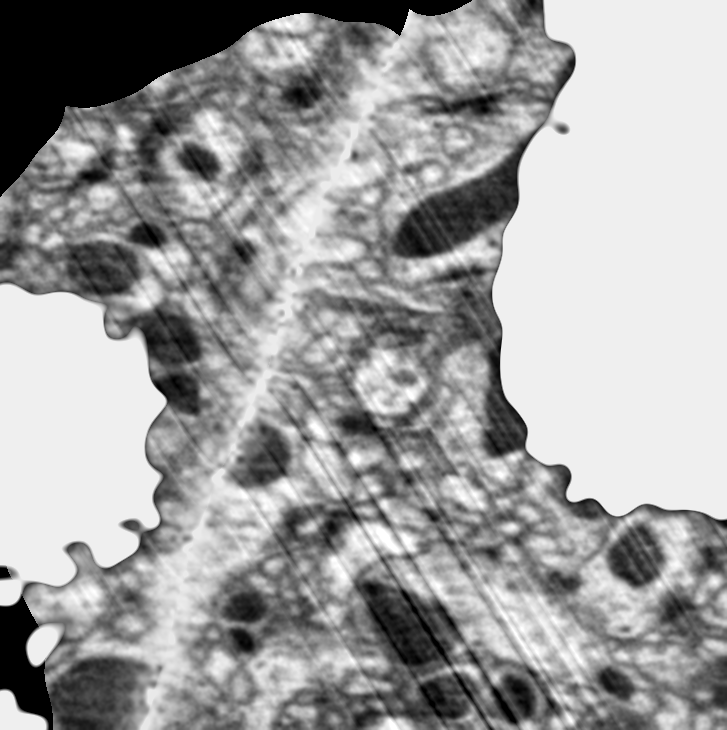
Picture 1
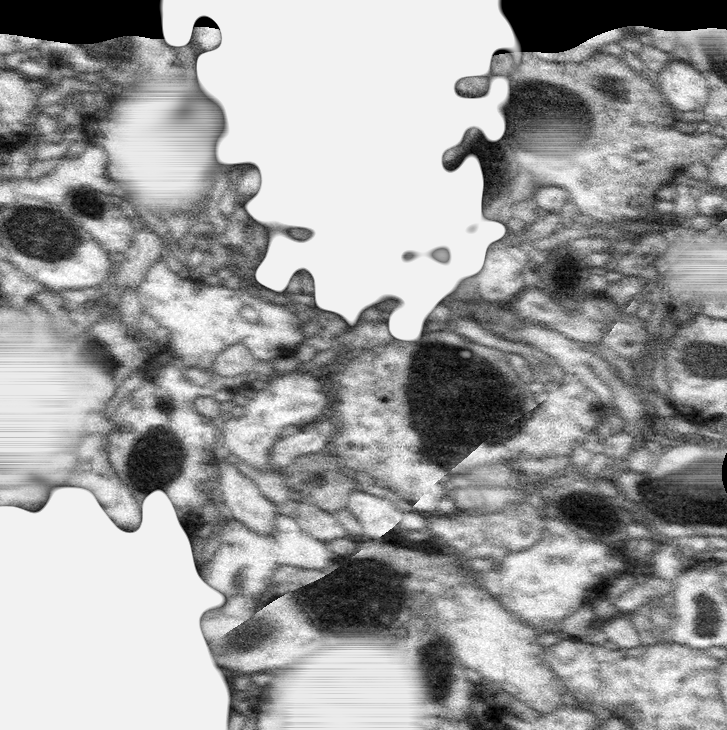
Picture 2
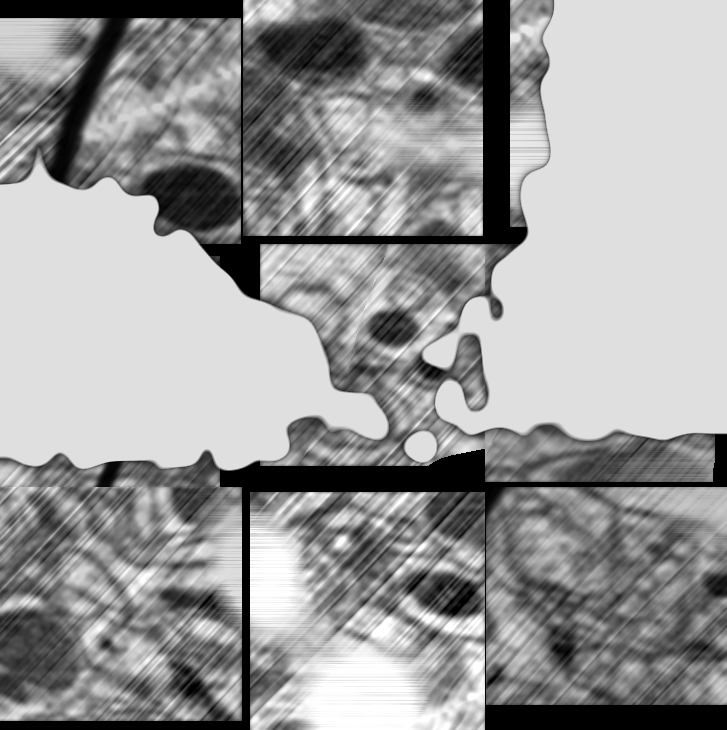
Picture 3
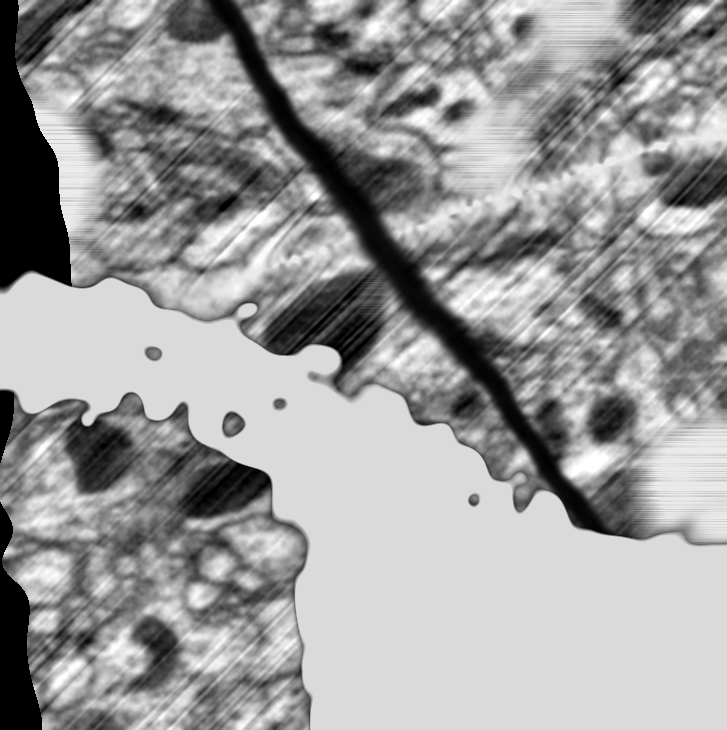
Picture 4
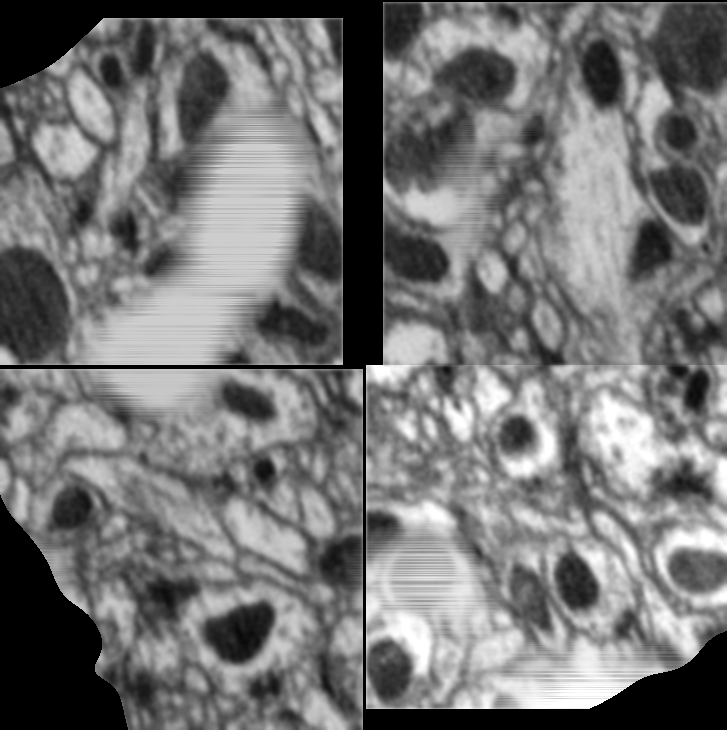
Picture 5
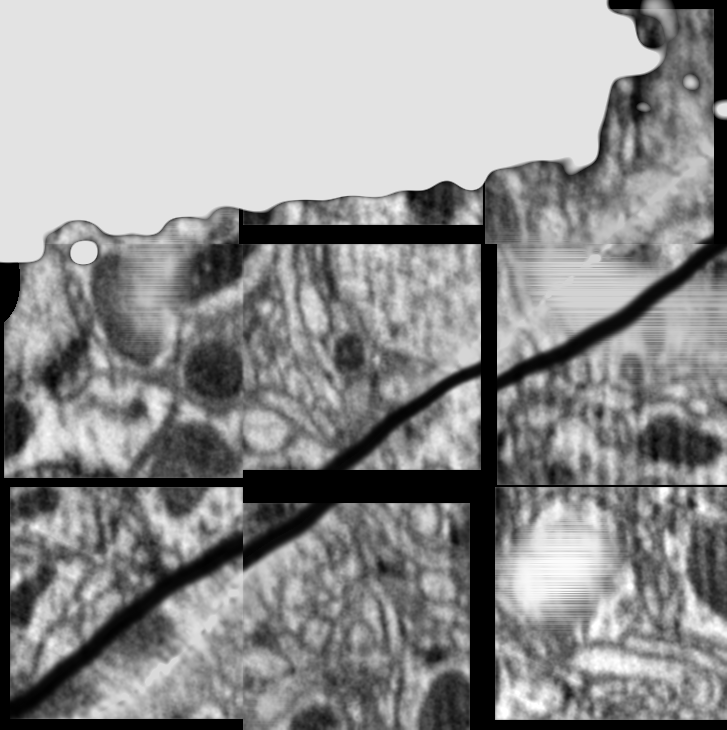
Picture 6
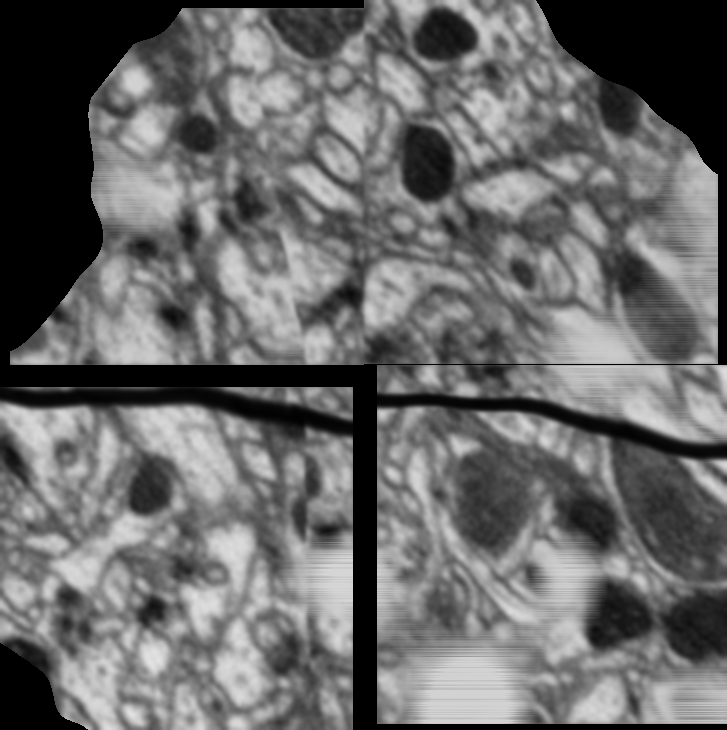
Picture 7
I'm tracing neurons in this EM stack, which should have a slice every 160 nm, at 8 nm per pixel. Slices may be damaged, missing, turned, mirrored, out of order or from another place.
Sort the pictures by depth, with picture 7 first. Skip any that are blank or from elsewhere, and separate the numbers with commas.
7, 3, 5, 1, 2, 4, 6

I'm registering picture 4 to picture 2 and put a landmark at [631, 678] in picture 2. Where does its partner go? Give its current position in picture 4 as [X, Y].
[187, 650]

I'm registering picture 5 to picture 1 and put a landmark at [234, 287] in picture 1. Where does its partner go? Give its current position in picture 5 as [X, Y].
[347, 555]

